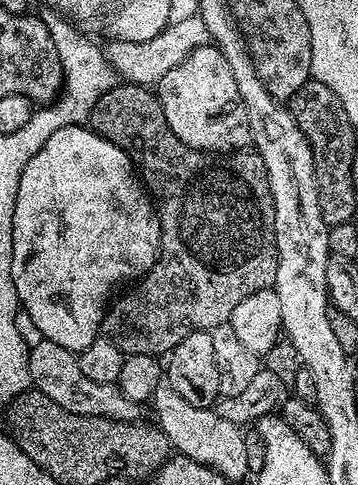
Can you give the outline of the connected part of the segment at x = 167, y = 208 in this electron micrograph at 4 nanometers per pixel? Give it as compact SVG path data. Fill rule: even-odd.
M126 81L110 87L109 90L99 98L97 105L93 105L89 126L91 130L96 131L98 135L105 137L109 141L113 141L113 145L117 145L121 150L130 155L131 162L144 188L149 192L159 216L158 259L156 259L155 263L152 265L151 270L148 271L142 279L138 280L137 285L130 288L132 291L129 292L124 299L116 298L114 302L108 306L103 317L102 334L109 342L112 342L124 356L128 357L130 355L139 354L156 357L166 356L178 343L185 341L185 337L189 337L189 333L193 333L194 331L211 331L216 327L224 326L224 324L230 320L233 309L237 309L237 305L241 305L241 301L245 301L245 297L249 297L258 291L268 290L268 288L274 284L275 278L277 277L275 206L273 205L271 190L269 189L267 170L259 154L251 149L244 149L238 153L208 153L206 151L198 151L189 145L185 145L185 141L181 141L173 133L173 129L169 129L169 125L165 121L165 113L159 104L158 94L156 94L154 90L148 89L146 86L136 85Z

